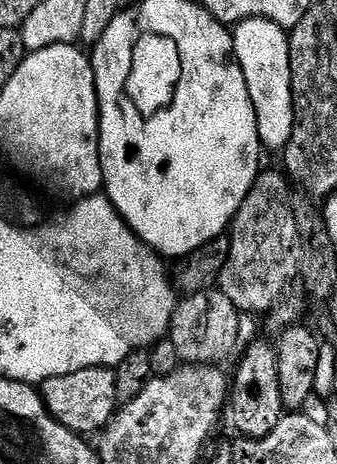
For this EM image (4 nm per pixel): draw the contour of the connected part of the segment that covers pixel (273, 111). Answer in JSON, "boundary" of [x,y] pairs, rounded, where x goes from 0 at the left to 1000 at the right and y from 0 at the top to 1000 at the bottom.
{"boundary":[[[718,43],[685,69],[691,116],[727,170],[763,256],[777,321],[843,321],[869,295],[869,179],[858,140],[858,80],[849,63],[801,43]]]}

